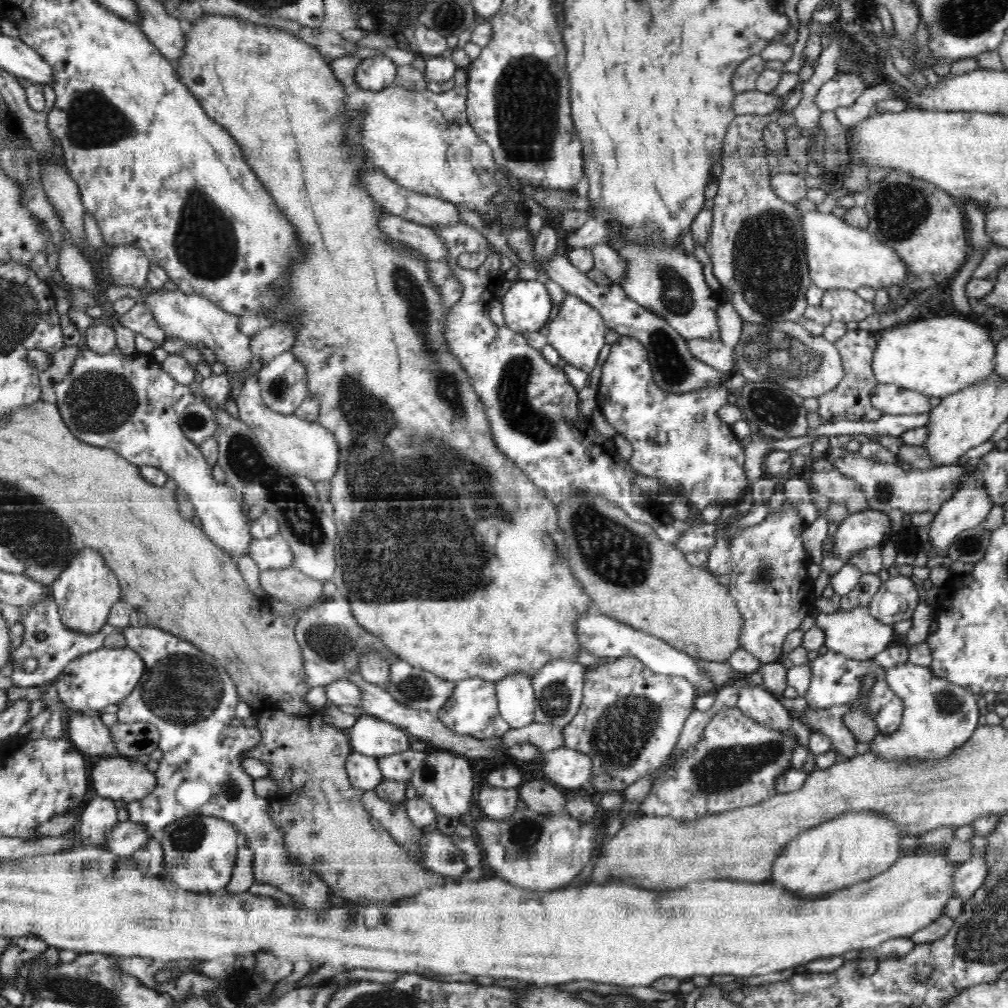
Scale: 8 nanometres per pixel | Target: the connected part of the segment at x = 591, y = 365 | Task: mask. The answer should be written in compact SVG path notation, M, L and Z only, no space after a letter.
M567 293L566 298L562 300L562 309L548 326L547 342L560 354L563 362L572 364L590 376L596 366L600 351L606 344L607 329L602 316L596 309L581 297Z

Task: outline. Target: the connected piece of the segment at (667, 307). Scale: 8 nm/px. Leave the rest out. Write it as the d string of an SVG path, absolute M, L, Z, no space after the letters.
M636 240L620 246L619 256L624 256L625 269L619 278L619 286L626 295L643 307L663 319L675 332L684 339L705 339L721 341L718 327L718 302L712 298L708 288L708 278L702 274L702 266L694 256L686 256L682 248L676 250L658 250L638 246Z

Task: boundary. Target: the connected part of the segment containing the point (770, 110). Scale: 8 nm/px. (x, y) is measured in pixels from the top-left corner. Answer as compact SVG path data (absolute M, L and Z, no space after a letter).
M758 89L737 93L734 96L733 110L736 115L774 114L783 106L780 96L759 91Z

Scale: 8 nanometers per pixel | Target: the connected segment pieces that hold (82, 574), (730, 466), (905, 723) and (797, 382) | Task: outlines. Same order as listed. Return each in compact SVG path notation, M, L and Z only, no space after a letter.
M91 549L80 551L76 558L69 562L69 566L50 586L50 592L57 601L62 623L77 634L84 635L100 632L107 623L112 605L120 600L121 596L117 576L106 562L103 562L102 555Z
M621 336L612 345L610 355L602 366L602 377L597 391L597 407L617 434L622 434L632 445L634 453L629 465L642 476L651 476L668 486L678 488L679 494L687 496L692 509L703 512L712 502L725 504L726 510L738 506L740 498L746 494L748 478L744 473L745 448L734 435L731 425L720 420L718 410L728 403L728 391L707 389L670 393L659 389L652 376L651 364L643 345L630 336Z
M907 661L903 664L889 666L885 664L886 682L890 690L898 695L903 702L903 714L899 728L893 733L876 733L874 740L870 740L870 752L877 758L886 759L886 762L938 762L952 755L958 748L964 746L965 742L977 730L978 725L983 721L980 715L980 707L976 703L975 693L966 688L940 677L934 676L931 667L914 666Z
M744 322L738 345L734 347L738 373L751 382L771 381L799 394L803 399L835 390L844 379L842 357L834 343L812 335L801 322L770 324Z

